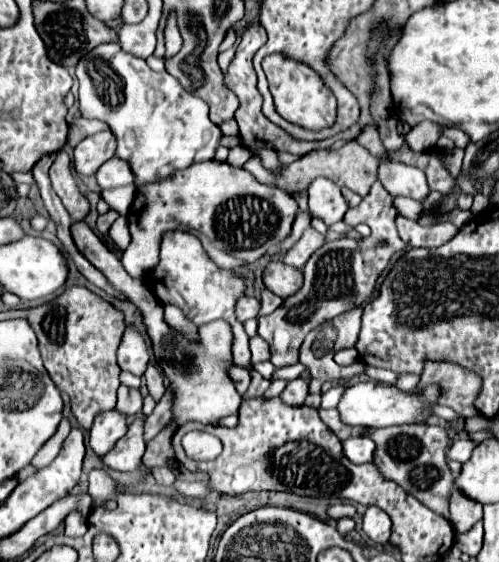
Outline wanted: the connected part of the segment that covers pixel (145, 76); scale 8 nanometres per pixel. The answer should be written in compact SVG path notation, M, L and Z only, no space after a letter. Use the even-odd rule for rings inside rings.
M119 42L95 46L89 54L81 58L75 68L75 76L79 80L81 114L85 118L99 118L111 126L117 138L117 158L129 162L137 188L153 182L163 182L165 178L171 178L177 170L189 168L193 162L213 158L215 148L219 146L221 130L209 120L207 104L201 98L185 92L183 86L171 74L153 72L145 64L145 60L137 60L133 54L123 52Z

